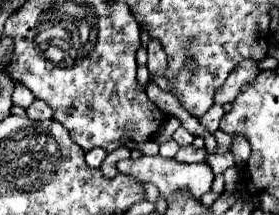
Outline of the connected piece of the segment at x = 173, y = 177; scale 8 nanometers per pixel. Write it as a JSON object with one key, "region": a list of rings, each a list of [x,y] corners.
{"region":[[[161,155],[139,159],[125,159],[117,163],[117,169],[125,175],[135,177],[139,183],[153,183],[159,187],[161,197],[169,197],[175,189],[187,187],[195,199],[207,193],[213,185],[213,171],[203,163],[179,163],[175,159],[163,159]]]}

